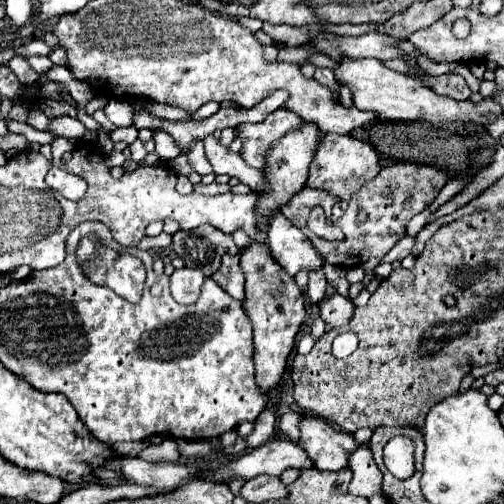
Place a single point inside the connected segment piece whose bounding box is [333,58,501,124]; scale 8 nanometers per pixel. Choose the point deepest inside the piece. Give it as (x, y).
(374, 88)

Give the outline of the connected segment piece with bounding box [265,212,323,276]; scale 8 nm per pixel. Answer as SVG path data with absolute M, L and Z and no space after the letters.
M281 212L271 214L265 238L271 250L271 256L291 274L295 276L301 268L315 270L321 268L323 260L319 252L311 246L309 238L297 228L293 222L289 222Z

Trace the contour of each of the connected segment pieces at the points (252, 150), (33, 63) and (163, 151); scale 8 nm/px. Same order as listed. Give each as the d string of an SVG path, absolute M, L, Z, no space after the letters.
M275 110L269 114L263 122L257 124L239 124L237 136L243 138L243 150L245 162L255 168L265 168L265 154L273 142L283 138L287 132L297 130L303 126L303 120L289 110Z
M29 56L29 58L25 58L25 60L27 60L27 64L29 64L35 72L39 72L39 74L51 68L51 60L49 60L47 56Z
M156 130L152 136L155 142L155 152L159 154L161 160L173 160L175 156L181 154L181 150L175 146L173 138L163 130Z

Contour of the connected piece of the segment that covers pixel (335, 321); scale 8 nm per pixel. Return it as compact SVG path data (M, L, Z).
M329 294L329 296L323 296L323 300L319 302L319 314L329 326L339 328L349 322L353 314L353 304L341 294Z

